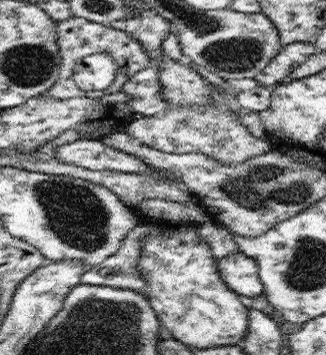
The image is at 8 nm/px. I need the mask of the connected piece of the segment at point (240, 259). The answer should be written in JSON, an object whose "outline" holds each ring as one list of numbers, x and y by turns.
{"outline":[[239,250,231,251,218,262,219,276,227,287,239,296,258,299,264,292,258,276,257,261]]}

